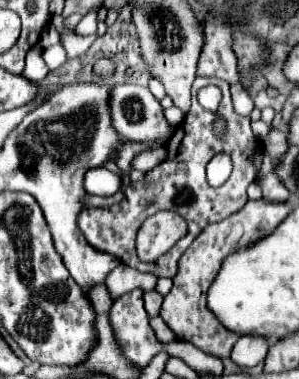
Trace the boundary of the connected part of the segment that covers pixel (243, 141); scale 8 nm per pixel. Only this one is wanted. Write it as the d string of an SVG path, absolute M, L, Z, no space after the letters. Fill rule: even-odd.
M197 76L195 82L193 82L193 88L191 88L191 94L197 96L199 88L207 86L207 84L215 84L223 92L223 100L219 104L219 110L209 112L197 102L197 98L193 98L191 110L187 112L185 120L175 128L173 138L167 144L169 158L165 162L161 162L157 168L153 168L151 172L147 172L143 182L129 184L125 188L125 202L121 206L89 208L89 210L81 212L79 230L85 234L85 238L89 240L91 246L95 246L101 252L109 252L109 254L121 258L123 264L127 264L131 268L137 268L141 272L151 272L155 276L173 278L177 274L177 262L179 262L181 254L191 246L191 242L201 234L201 230L205 226L209 226L209 224L215 224L215 222L221 222L221 220L229 218L231 214L235 214L237 210L241 210L245 206L245 202L249 200L247 198L247 186L251 182L255 182L255 178L257 178L253 158L255 158L257 152L261 152L261 142L251 132L251 118L249 116L239 116L239 114L233 112L227 82L221 82L219 78L201 78L201 76ZM217 118L223 118L227 130L231 130L227 136L223 136L225 140L219 138L213 132L213 124L215 124ZM219 152L225 152L227 156L231 156L233 172L231 172L231 176L227 178L227 182L223 186L213 188L207 182L205 168L207 168L209 160ZM159 210L179 212L189 224L189 234L185 238L181 238L179 244L175 244L175 248L165 252L165 256L161 256L157 262L145 264L145 262L141 262L137 258L135 236L137 236L137 230L139 230L141 222L147 216L151 216L151 214L155 214Z

